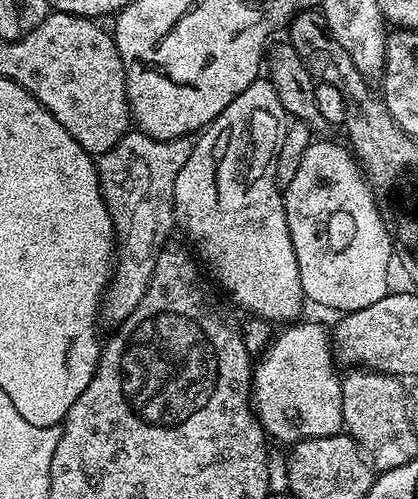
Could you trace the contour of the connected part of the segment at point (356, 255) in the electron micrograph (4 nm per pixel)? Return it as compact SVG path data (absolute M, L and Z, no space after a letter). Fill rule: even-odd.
M328 139L311 141L298 172L283 189L282 195L305 297L311 303L313 300L324 308L337 308L337 313L343 314L362 310L362 306L374 306L378 298L388 295L388 267L392 264L394 236L380 217L381 205L356 157L343 143L335 144Z

